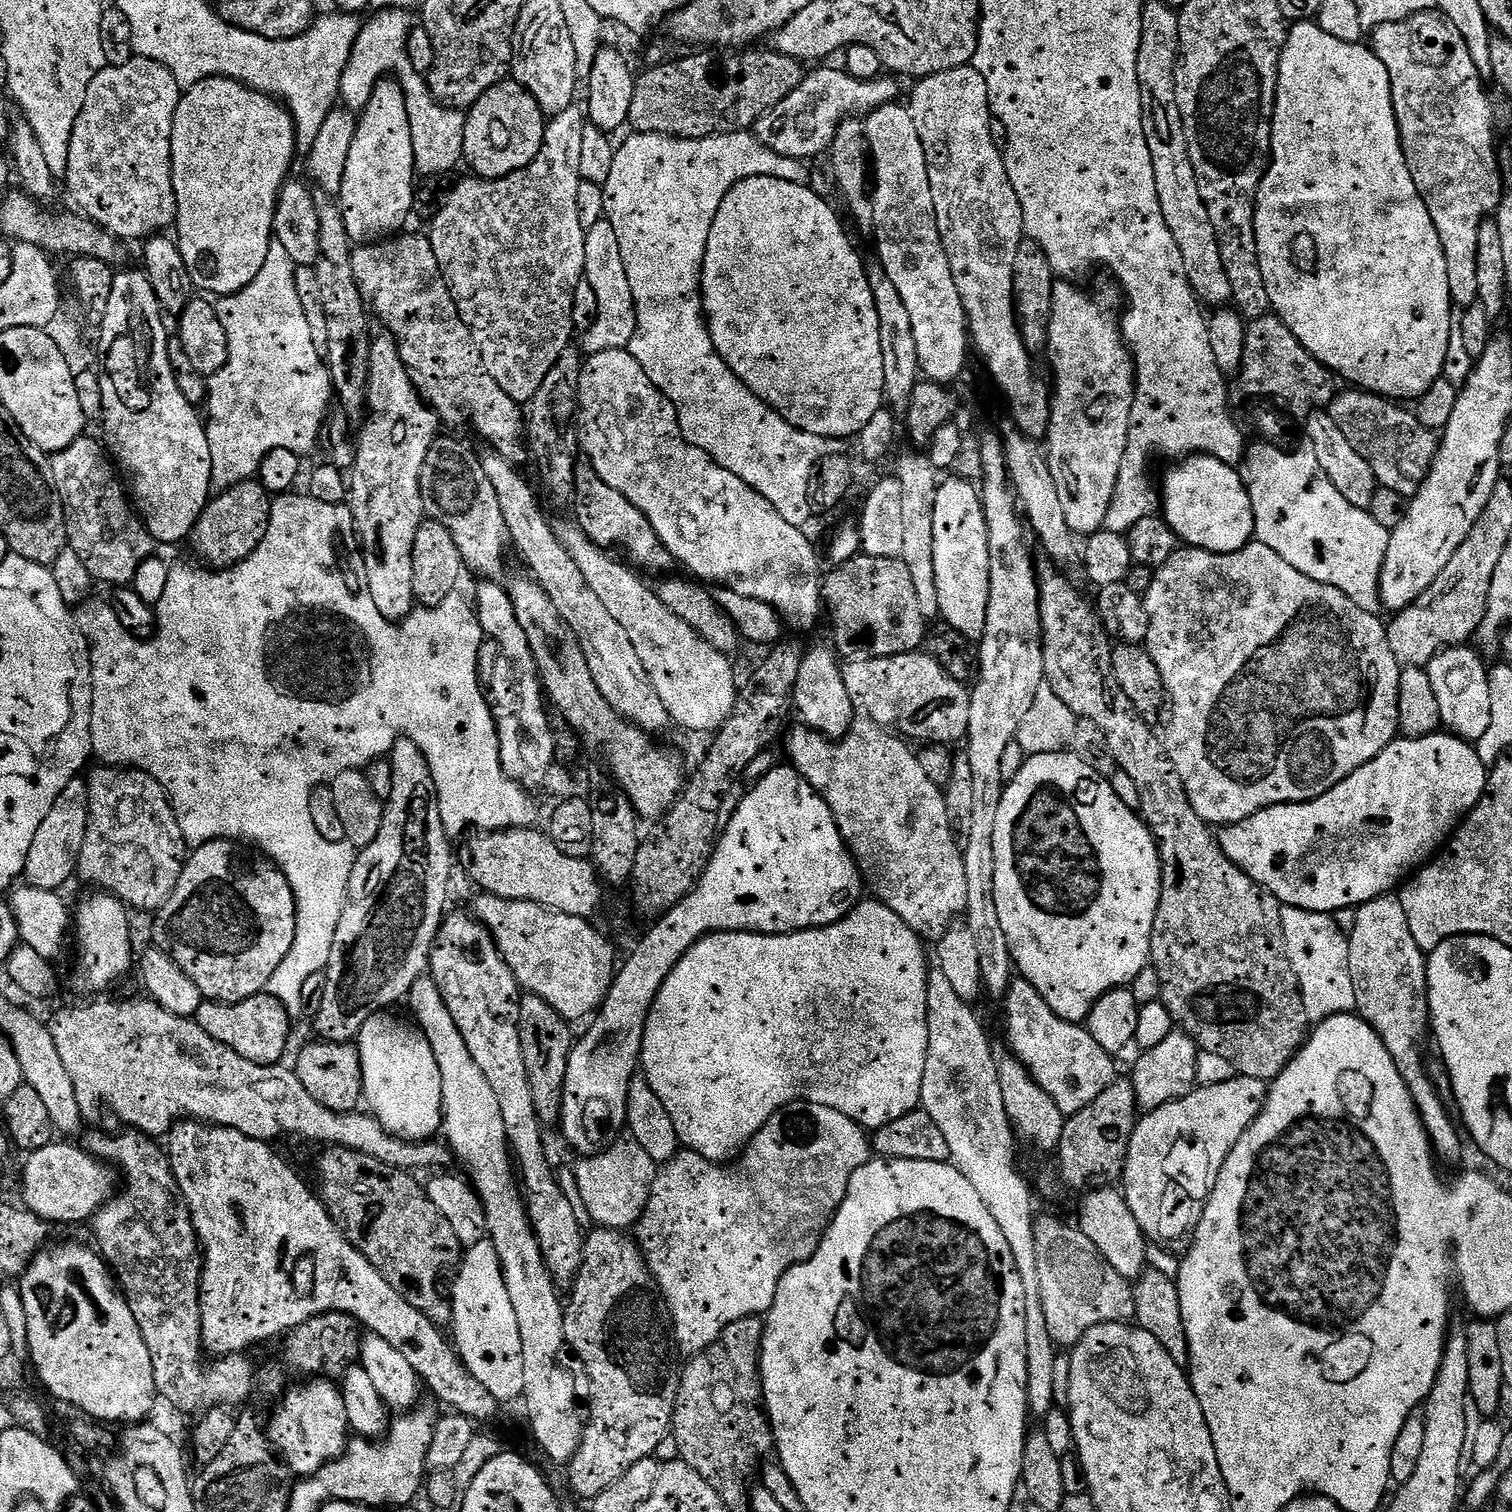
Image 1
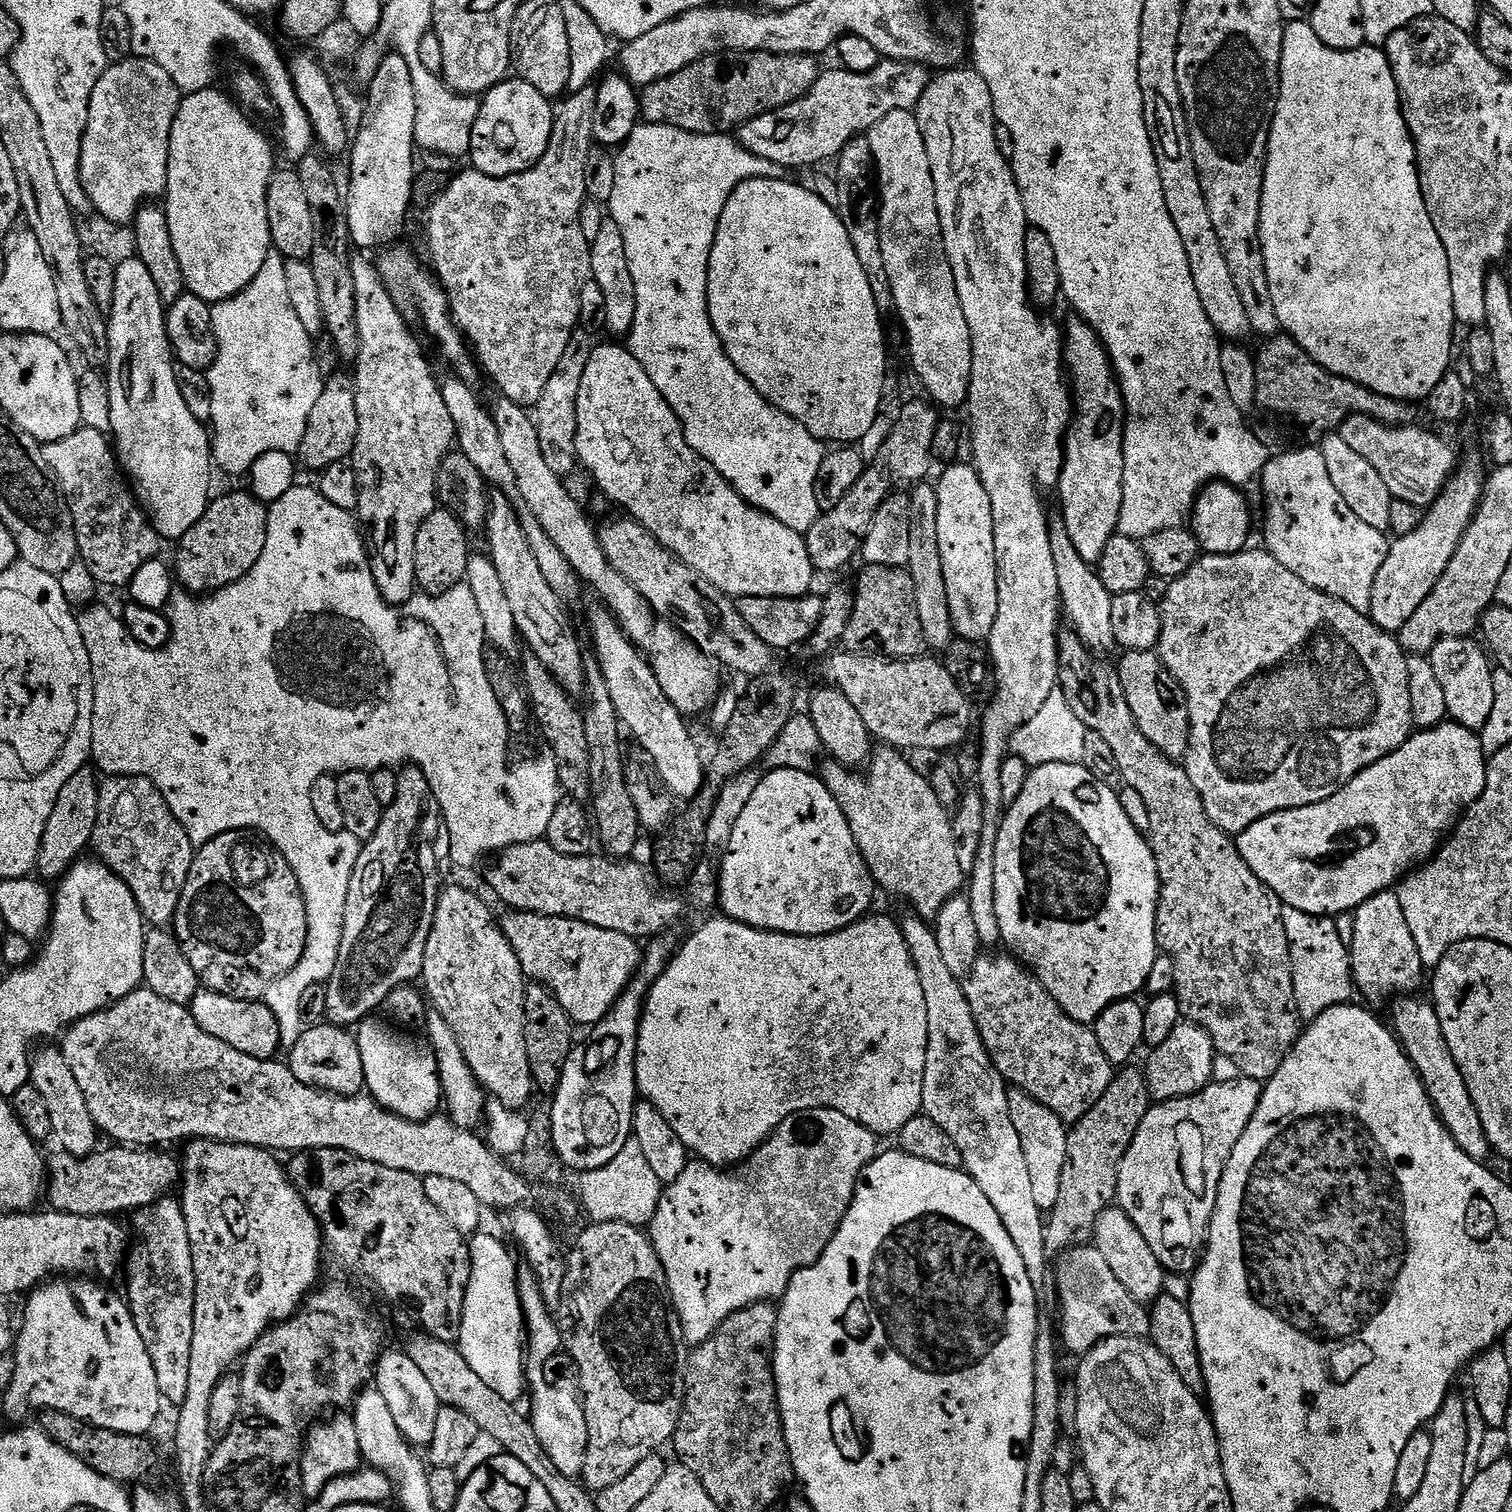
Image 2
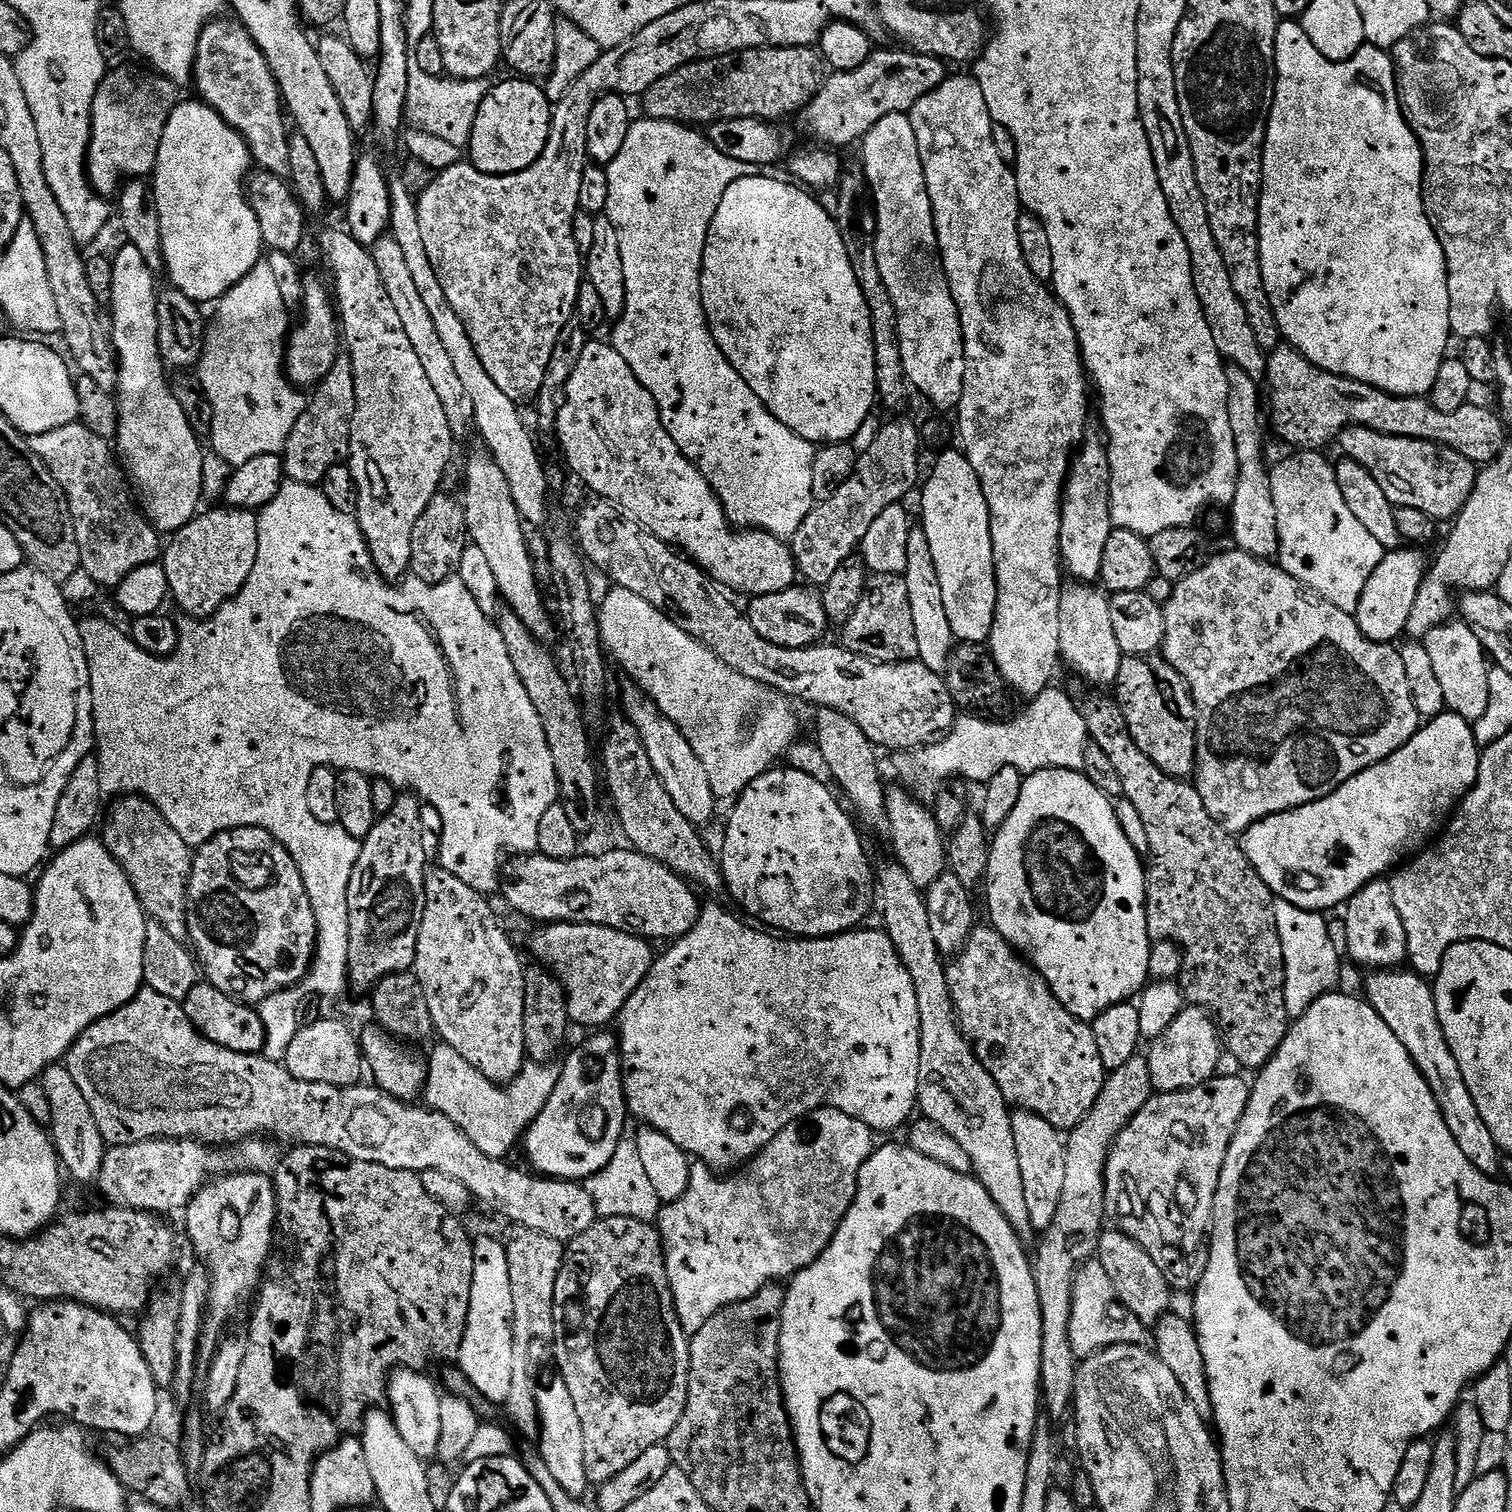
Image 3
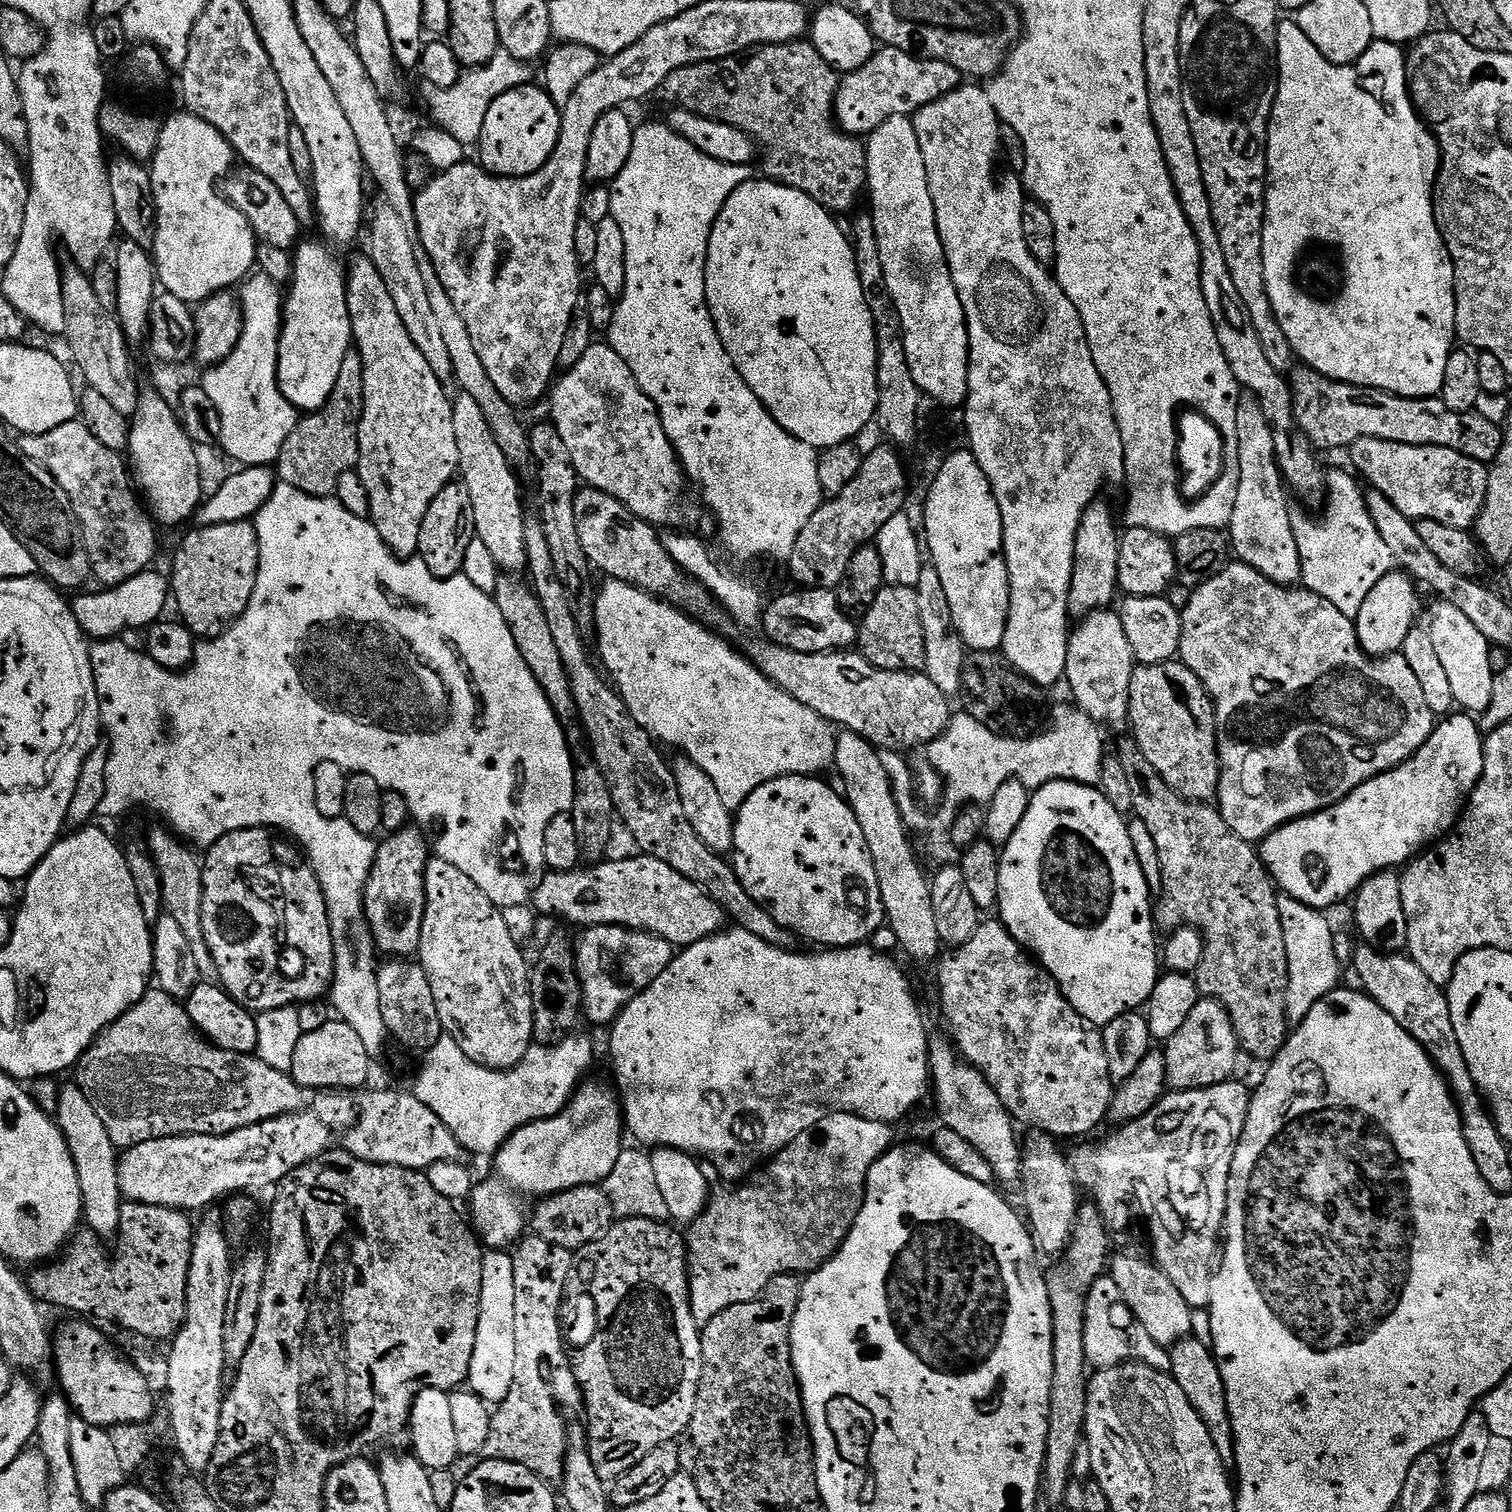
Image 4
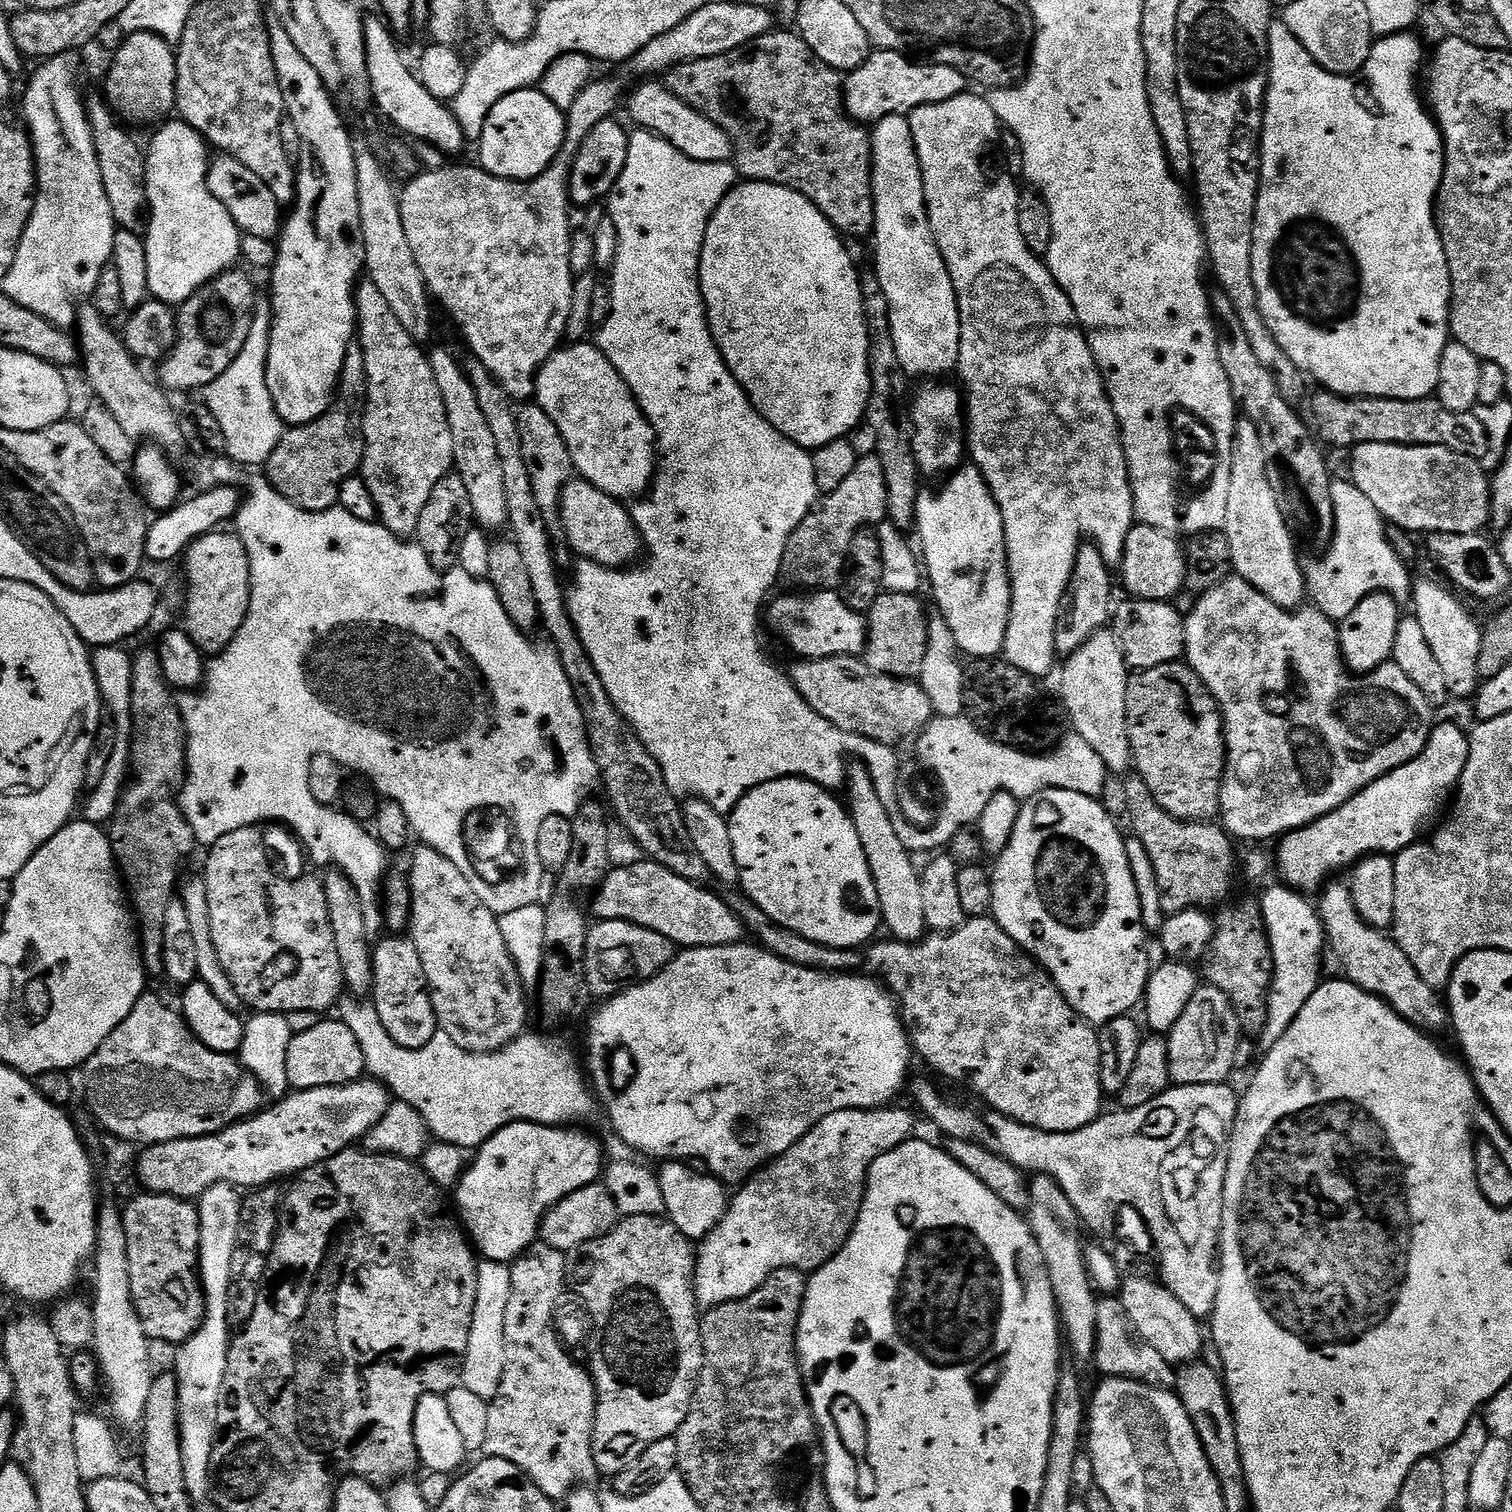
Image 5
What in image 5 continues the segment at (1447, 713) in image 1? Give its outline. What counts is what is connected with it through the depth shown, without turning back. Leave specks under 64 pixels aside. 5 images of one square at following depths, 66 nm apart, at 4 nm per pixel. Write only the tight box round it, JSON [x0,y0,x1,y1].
[1410,579,1484,698]

